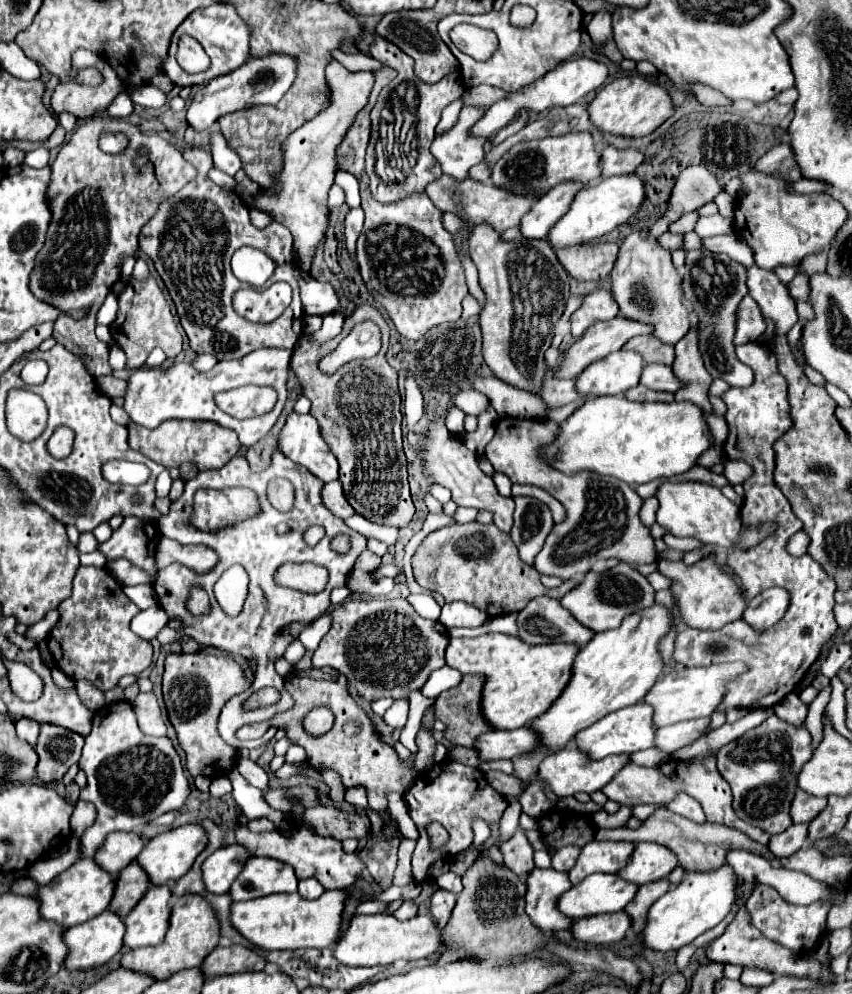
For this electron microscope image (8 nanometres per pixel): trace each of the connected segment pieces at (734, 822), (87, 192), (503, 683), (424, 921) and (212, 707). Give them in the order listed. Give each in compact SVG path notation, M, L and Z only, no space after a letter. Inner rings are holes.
M715 755L709 757L705 763L693 763L693 761L667 761L659 767L639 767L639 765L627 765L623 767L605 787L603 793L607 795L607 799L619 803L619 805L641 805L641 803L669 803L673 799L673 795L677 795L677 791L685 791L689 795L693 795L705 815L709 823L721 823L733 829L743 831L745 835L749 835L753 841L759 841L763 845L767 845L769 841L769 833L743 823L733 807L731 807L731 789L729 783L721 777L721 773L715 767Z
M95 117L87 119L77 131L73 131L67 145L61 147L57 159L51 165L51 181L47 187L47 199L51 209L51 223L47 229L47 239L43 249L35 257L35 267L29 275L29 289L31 293L57 309L89 309L83 319L73 319L67 311L61 313L53 323L53 339L63 345L65 349L77 353L83 361L87 359L87 371L93 377L111 375L111 367L107 363L109 345L101 343L95 337L95 313L103 299L107 297L113 283L119 279L121 273L121 255L133 257L137 251L137 237L145 223L157 213L159 203L167 197L173 197L179 189L183 189L189 181L197 177L197 169L183 159L183 155L167 143L159 135L143 135L138 127L120 118ZM101 133L123 133L127 135L129 143L123 153L107 155L99 149L99 135ZM145 145L149 149L149 163L143 171L133 167L133 157L137 147Z
M487 633L475 639L451 639L445 651L446 664L459 670L462 674L481 673L485 677L481 691L481 715L491 729L519 729L531 723L535 717L543 715L551 703L561 695L565 683L571 675L571 663L575 659L579 647L573 645L527 645L519 637L503 635L503 633Z
M355 915L349 921L349 927L341 931L335 943L335 959L347 967L373 967L373 965L391 965L395 959L423 959L435 955L443 949L441 933L435 927L433 919L427 915L417 915L409 921L399 921L393 915Z
M169 653L163 673L163 697L169 719L177 731L179 745L187 753L187 769L195 775L217 777L227 773L237 759L237 751L221 739L217 731L219 715L229 697L249 689L251 681L245 677L241 665L229 657L209 653Z

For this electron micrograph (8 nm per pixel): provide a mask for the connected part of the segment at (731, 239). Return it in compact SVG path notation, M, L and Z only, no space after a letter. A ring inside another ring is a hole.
M735 233L703 239L703 247L709 249L709 251L713 251L713 253L725 253L725 255L729 255L731 259L743 263L745 267L755 265L751 247L745 243L745 239L741 239L741 237L735 235Z

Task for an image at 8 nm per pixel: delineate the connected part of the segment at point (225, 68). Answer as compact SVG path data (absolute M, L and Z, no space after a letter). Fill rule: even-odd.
M215 3L209 5L205 9L197 9L193 11L175 31L173 39L171 39L171 47L169 47L169 55L165 59L165 75L177 85L177 87L185 87L185 85L201 85L207 83L219 75L227 75L231 71L235 71L237 67L241 67L249 57L249 27L245 25L245 21L235 13L233 5L225 5L225 3ZM181 35L191 35L195 39L199 39L199 43L203 45L203 49L207 51L207 55L211 57L211 67L205 73L197 73L197 75L189 75L185 73L177 59L177 43Z

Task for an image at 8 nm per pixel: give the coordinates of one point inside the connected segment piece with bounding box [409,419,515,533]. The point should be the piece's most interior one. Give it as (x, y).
(448, 462)

